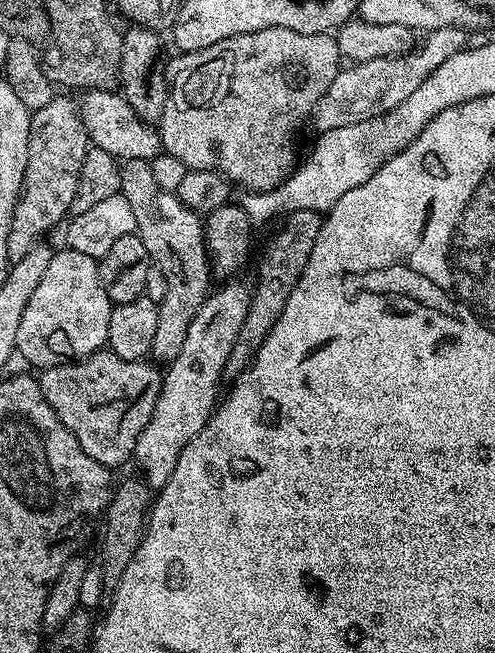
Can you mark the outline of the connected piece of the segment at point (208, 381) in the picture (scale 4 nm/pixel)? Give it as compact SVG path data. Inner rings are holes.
M232 282L221 283L224 285L217 292L216 289L209 291L194 322L190 322L182 351L163 373L154 414L146 424L146 430L142 430L136 439L134 460L140 463L149 489L159 490L166 486L170 474L174 474L174 466L178 466L182 450L200 433L217 407L221 395L220 378L226 374L234 342L238 342L242 322L246 322L248 303L252 301L249 285L228 283Z

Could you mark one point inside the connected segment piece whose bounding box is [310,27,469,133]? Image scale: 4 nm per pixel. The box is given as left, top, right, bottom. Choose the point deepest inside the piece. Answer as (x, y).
(360, 91)

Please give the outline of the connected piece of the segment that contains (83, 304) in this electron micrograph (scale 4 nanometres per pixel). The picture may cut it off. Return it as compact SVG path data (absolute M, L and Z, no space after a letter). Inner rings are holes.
M65 247L63 251L53 251L50 266L46 266L46 274L42 274L42 282L38 282L30 302L26 302L22 323L18 325L16 352L26 363L37 364L37 369L40 370L61 362L83 360L85 356L92 356L95 352L101 351L108 342L110 314L114 305L106 290L102 290L97 257L78 254L78 250L69 247Z

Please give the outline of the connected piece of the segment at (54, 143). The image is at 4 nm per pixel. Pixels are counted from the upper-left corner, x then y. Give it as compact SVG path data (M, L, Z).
M57 95L46 102L42 110L32 113L30 158L24 171L24 189L20 191L20 200L14 206L10 238L6 242L9 261L26 258L26 254L30 254L37 242L45 239L44 235L51 228L61 227L74 202L74 194L78 190L78 174L89 147L88 132L84 128L75 99L67 100L66 97Z

